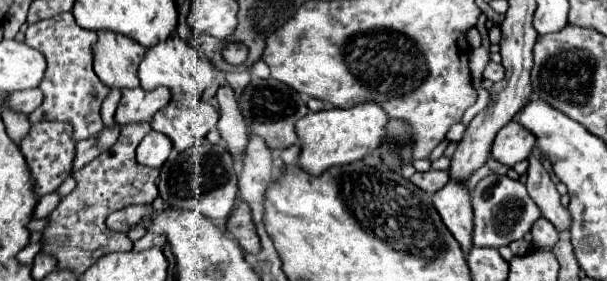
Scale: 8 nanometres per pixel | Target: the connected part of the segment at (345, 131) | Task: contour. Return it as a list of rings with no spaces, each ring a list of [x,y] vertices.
[[[363,102],[353,108],[329,108],[303,116],[297,122],[297,136],[301,140],[299,166],[309,174],[321,174],[325,168],[335,164],[351,164],[363,160],[377,150],[385,138],[385,126],[389,116],[375,102]]]

